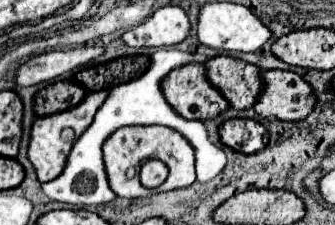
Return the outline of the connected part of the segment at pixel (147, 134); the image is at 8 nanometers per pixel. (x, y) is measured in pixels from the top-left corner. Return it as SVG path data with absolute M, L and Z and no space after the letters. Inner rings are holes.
M146 125L146 127L122 127L112 133L112 137L104 143L104 163L106 163L106 175L110 181L112 191L118 197L126 199L138 199L138 197L150 197L152 193L162 193L162 191L172 191L172 189L182 189L188 187L196 181L196 171L194 171L194 151L192 145L174 129L170 127L160 127L160 125ZM146 159L160 159L168 165L170 175L158 189L144 189L140 185L138 173L140 165L146 163Z

